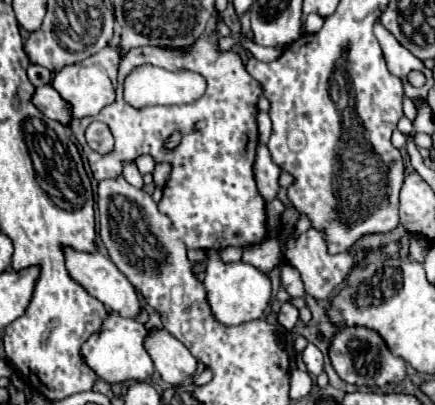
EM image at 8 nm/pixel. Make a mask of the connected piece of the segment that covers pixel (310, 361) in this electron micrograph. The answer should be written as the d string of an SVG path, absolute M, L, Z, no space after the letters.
M307 344L307 348L305 348L305 352L301 354L301 358L303 358L303 362L305 362L305 366L307 366L307 372L309 372L311 376L319 376L319 374L323 372L323 354L319 352L317 346Z

